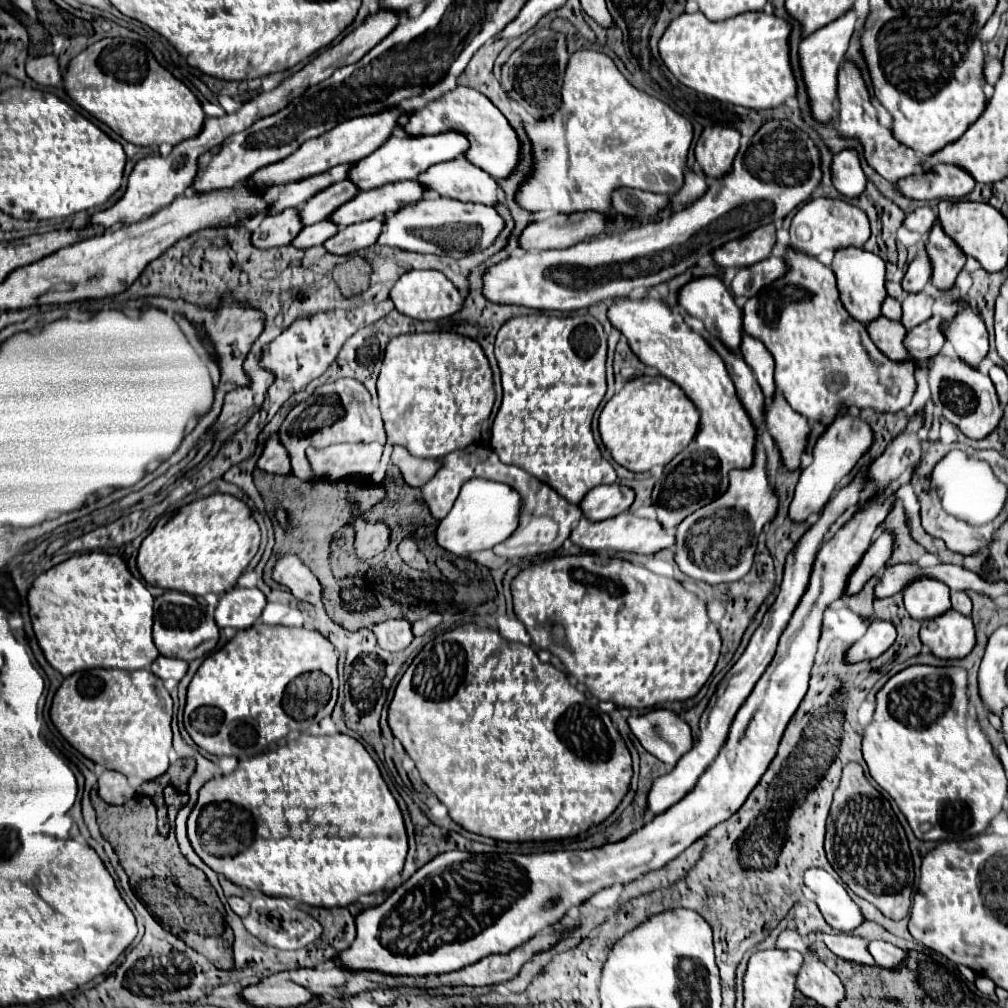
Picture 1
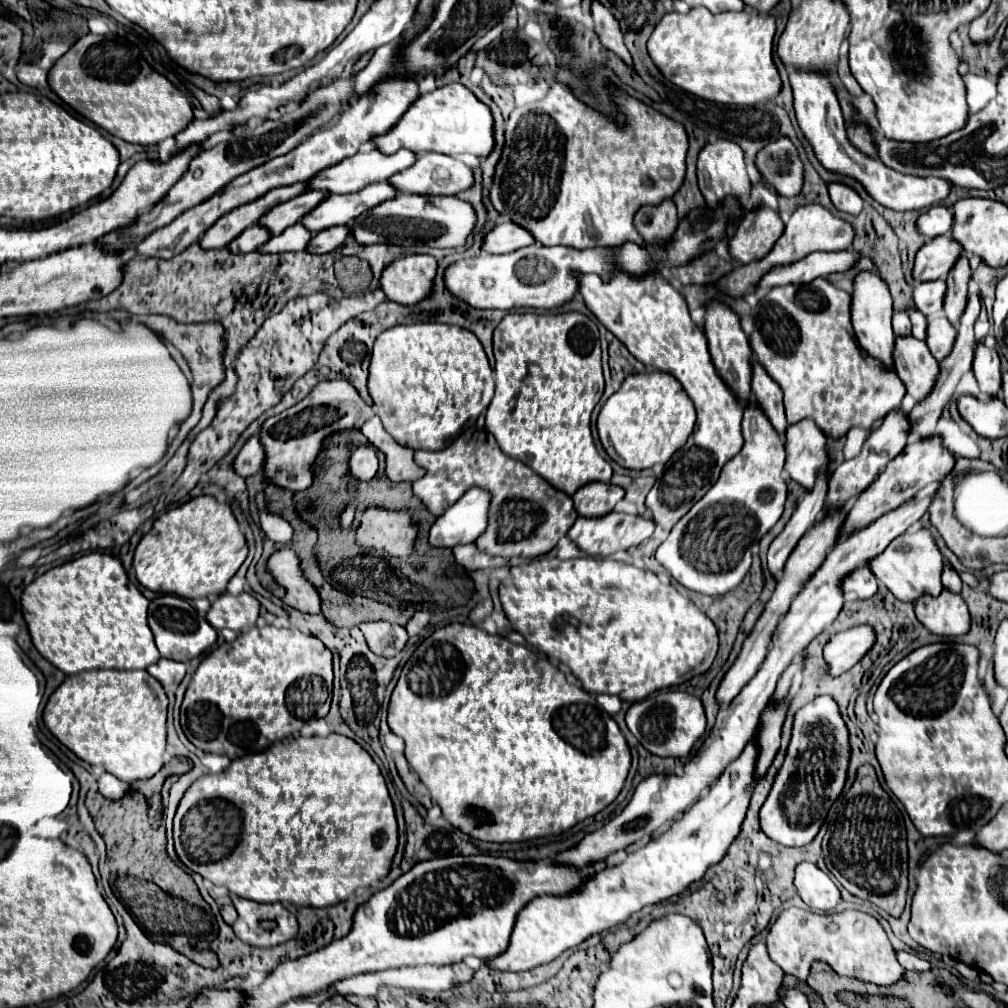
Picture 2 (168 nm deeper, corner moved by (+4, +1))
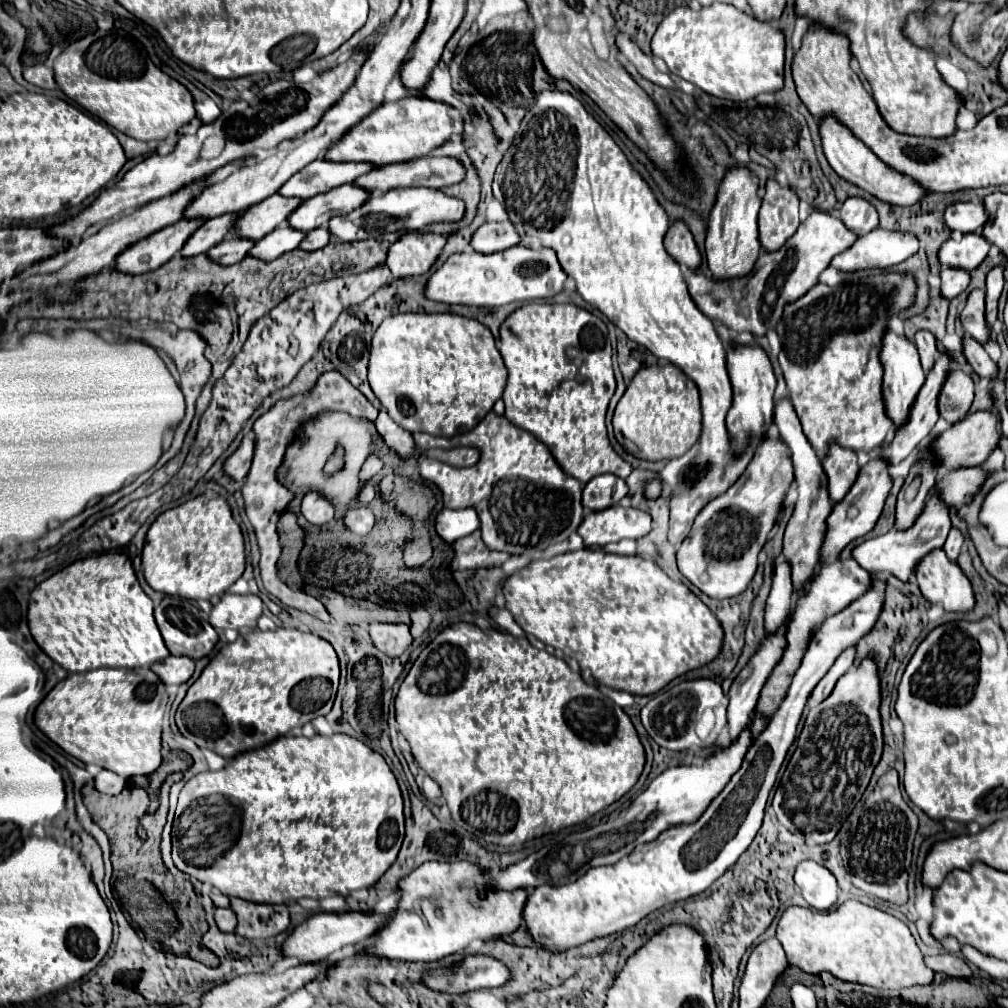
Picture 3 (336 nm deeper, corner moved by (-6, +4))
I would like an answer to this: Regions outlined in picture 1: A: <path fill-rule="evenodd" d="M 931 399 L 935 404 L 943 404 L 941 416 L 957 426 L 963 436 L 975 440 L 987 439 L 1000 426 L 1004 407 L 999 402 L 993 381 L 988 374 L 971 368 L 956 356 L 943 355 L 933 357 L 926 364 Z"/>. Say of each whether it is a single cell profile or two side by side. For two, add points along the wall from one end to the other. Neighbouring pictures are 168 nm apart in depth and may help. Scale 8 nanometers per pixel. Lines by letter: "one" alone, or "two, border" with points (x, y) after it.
A: one

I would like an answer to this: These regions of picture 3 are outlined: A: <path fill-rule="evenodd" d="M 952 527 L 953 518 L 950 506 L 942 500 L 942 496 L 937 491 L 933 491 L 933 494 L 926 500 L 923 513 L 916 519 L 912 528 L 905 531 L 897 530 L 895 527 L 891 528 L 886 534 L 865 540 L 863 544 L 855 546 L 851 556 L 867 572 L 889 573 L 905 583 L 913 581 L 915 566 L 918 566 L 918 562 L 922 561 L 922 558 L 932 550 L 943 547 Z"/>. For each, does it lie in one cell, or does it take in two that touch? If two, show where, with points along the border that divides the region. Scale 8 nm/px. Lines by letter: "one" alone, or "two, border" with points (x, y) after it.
A: one

